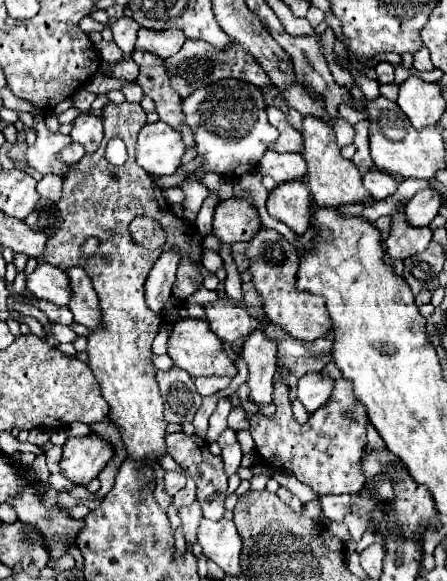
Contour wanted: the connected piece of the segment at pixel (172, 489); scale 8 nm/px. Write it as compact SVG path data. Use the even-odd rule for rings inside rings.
M166 472L164 476L164 490L168 496L174 496L180 488L184 488L186 484L186 476L180 472Z

